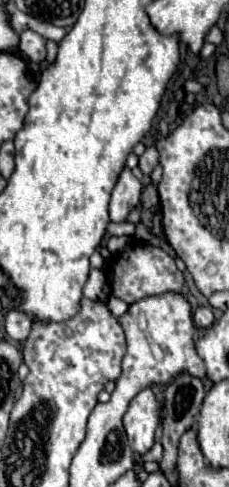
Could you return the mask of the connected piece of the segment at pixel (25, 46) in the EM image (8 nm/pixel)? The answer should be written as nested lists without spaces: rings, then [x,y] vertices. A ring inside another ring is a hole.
[[[24,31],[20,33],[20,45],[18,45],[20,53],[24,53],[30,61],[44,61],[46,59],[46,39],[40,37],[38,33],[34,31]]]

